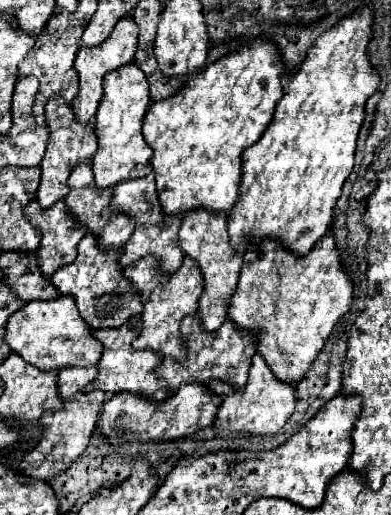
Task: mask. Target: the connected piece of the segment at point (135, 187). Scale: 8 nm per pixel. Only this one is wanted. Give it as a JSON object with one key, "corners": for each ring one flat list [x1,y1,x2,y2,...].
{"corners":[[149,174,143,180,129,180,125,184,117,184,113,188,113,202,111,202,113,210,121,210,129,216,133,216,137,220,135,232,129,238,129,242,125,244,125,254,121,258,123,266,131,266,133,262,137,262,139,258,143,258,145,254,155,254,161,260,161,270,165,272,177,272,181,268,181,248,177,248,177,232,181,226,181,218,183,216,165,216,161,212,161,204,157,200,157,190,155,190,155,176]]}

